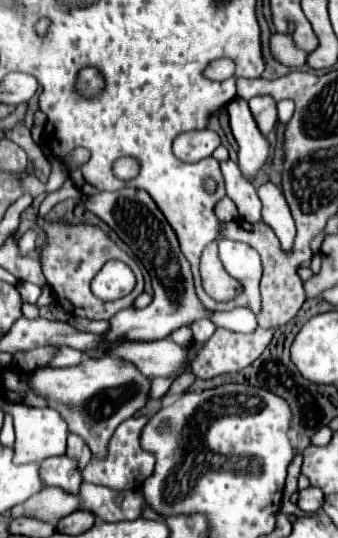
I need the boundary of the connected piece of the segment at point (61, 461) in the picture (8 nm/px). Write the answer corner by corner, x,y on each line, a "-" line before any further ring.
68,455
50,457
42,461
40,477
46,485
62,487
64,491
70,491
70,493
78,493
82,485
82,475
80,475
80,469
76,467
76,459

